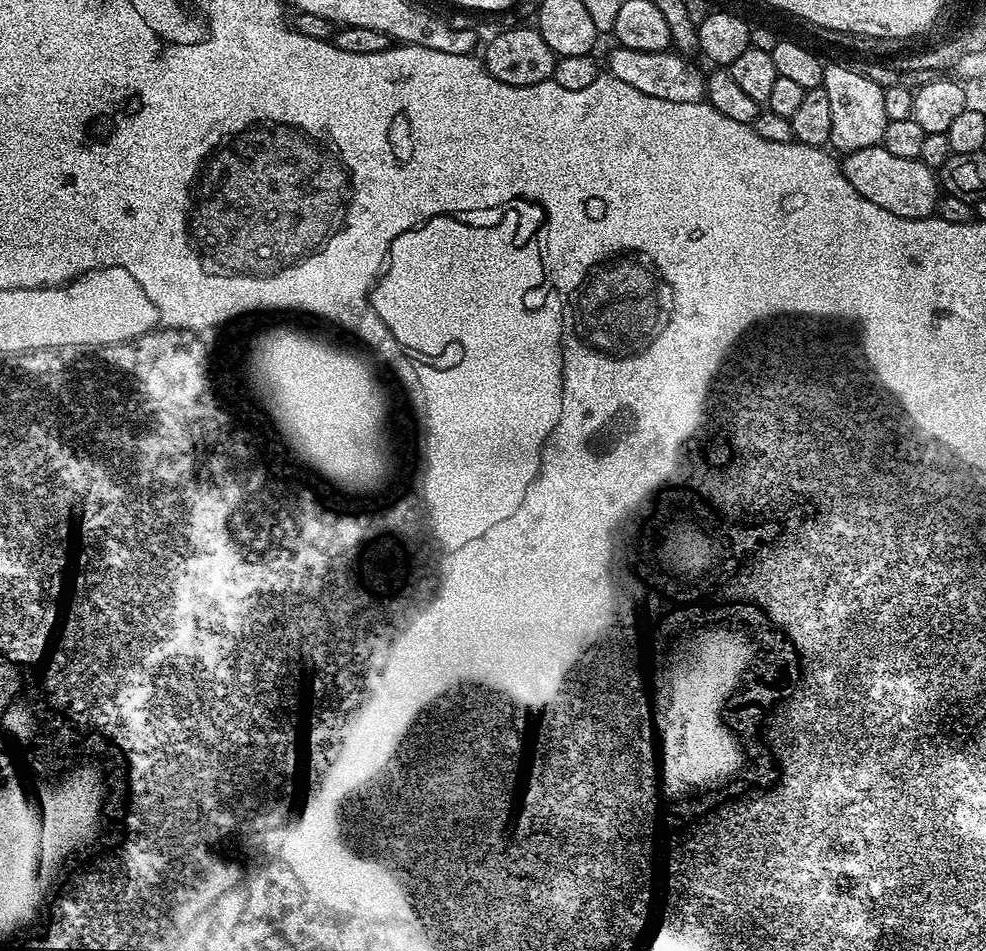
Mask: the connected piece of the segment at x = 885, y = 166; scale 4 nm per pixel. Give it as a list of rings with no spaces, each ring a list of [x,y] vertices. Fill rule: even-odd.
[[[877,146],[847,153],[843,157],[842,167],[854,190],[858,190],[866,202],[874,202],[874,206],[890,210],[890,214],[898,214],[898,218],[921,220],[937,211],[937,204],[942,197],[938,176],[920,159],[897,158],[890,154],[890,150]]]

